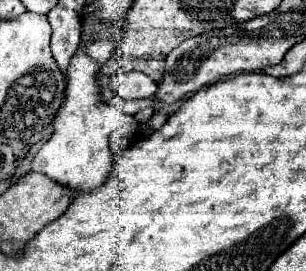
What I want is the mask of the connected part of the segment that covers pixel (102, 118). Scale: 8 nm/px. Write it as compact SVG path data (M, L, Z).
M97 40L89 42L83 50L77 50L69 62L67 72L67 92L65 102L55 118L55 132L37 152L31 170L43 172L51 180L71 188L73 194L83 194L99 188L107 182L111 174L113 158L109 154L109 138L117 130L137 130L137 120L125 114L117 106L109 106L101 102L99 86L97 86L97 70L115 50L115 42Z

